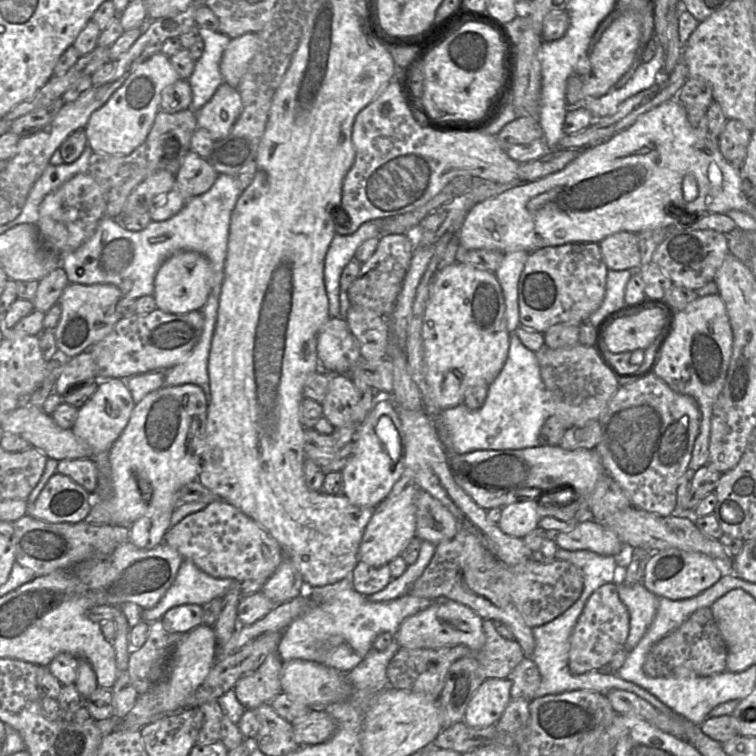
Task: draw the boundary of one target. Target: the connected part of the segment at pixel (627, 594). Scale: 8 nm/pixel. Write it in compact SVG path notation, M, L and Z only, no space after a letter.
M641 583L634 585L617 584L619 598L629 612L629 633L625 643L631 651L652 624L659 606L659 597Z

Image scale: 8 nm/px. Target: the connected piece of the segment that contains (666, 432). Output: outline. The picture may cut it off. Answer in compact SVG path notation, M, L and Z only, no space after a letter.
M655 373L618 388L606 413L599 420L602 438L595 449L606 473L624 490L631 506L661 516L673 514L679 480L689 469L695 440L699 434L700 419L701 414L695 399L673 391Z

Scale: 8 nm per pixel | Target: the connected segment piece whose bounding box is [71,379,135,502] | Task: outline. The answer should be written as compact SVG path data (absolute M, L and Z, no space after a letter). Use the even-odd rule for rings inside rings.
M99 379L99 385L93 396L78 409L77 419L71 428L75 435L86 442L92 450L92 460L97 467L97 487L94 499L107 500L113 495L112 471L109 462L109 451L125 429L135 407L127 384L120 379Z

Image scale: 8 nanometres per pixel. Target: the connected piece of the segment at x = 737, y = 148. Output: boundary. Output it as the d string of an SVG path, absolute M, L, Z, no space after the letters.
M728 119L718 137L718 147L723 157L740 168L746 156L750 136L751 131L742 122Z

